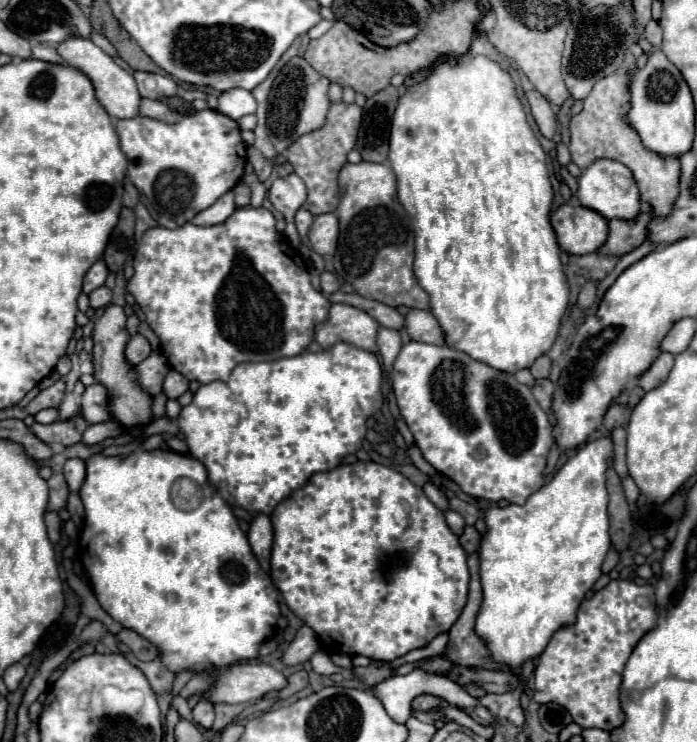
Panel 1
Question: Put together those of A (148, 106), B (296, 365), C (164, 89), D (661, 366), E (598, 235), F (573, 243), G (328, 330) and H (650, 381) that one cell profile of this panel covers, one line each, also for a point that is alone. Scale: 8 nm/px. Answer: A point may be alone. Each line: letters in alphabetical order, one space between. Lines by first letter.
A
B
C
D H
E F
G

